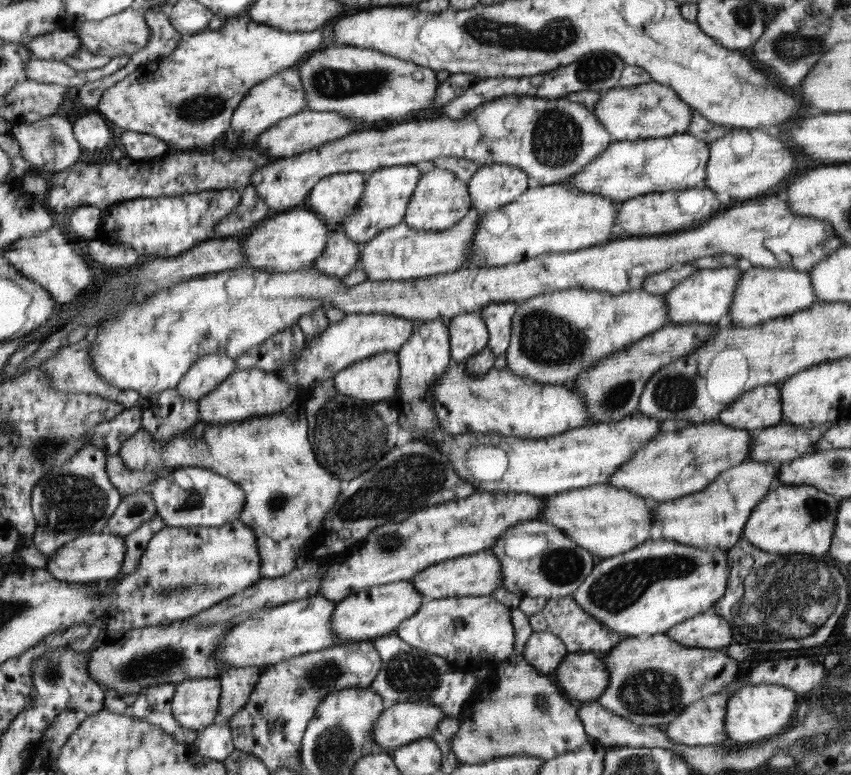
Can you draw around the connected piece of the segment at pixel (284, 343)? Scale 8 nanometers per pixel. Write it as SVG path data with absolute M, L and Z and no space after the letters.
M296 325L282 333L276 334L260 346L252 348L235 360L237 368L258 368L268 373L282 369L282 365L290 363L304 346L304 334Z

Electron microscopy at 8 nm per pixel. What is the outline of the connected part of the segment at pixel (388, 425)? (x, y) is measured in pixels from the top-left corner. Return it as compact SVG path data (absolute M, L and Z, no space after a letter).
M333 379L320 381L310 388L309 399L305 402L305 417L308 425L308 441L319 463L334 473L343 484L372 468L390 449L396 447L400 432L399 411L392 400L368 404L354 397L345 397L335 387Z

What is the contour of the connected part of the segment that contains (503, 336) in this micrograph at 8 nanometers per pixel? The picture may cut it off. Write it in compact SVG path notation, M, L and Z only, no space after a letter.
M496 302L482 309L481 317L490 332L488 347L496 357L505 354L510 347L516 306L514 302Z

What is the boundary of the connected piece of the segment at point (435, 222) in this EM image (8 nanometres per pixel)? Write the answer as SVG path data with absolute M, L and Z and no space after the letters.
M435 166L432 171L423 173L421 176L421 180L411 197L411 202L407 206L407 217L404 218L404 223L424 232L451 229L469 214L470 197L468 196L468 186L461 178L457 177L455 172Z

